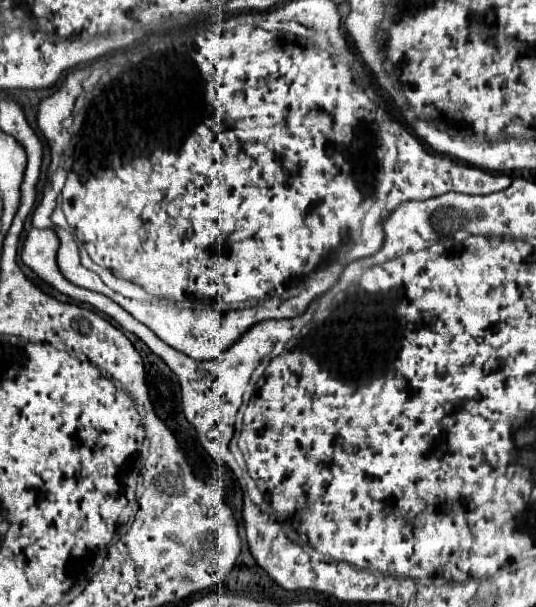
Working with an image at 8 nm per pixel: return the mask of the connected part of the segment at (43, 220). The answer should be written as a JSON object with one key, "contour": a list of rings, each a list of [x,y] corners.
{"contour":[[[49,187],[49,189],[43,193],[43,197],[41,197],[41,201],[39,201],[39,205],[35,207],[33,217],[31,217],[31,225],[33,225],[33,227],[39,227],[39,229],[53,229],[53,227],[55,227],[53,221],[51,221],[51,213],[53,213],[53,209],[55,209],[55,199],[59,197],[59,191],[61,191],[61,189]]]}

